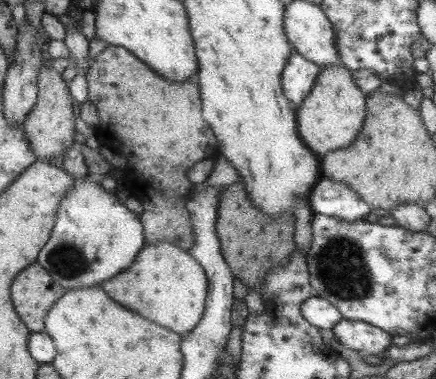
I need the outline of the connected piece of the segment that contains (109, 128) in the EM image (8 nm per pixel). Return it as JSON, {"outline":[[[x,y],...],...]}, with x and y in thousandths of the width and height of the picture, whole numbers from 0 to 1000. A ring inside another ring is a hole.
{"outline":[[[261,119],[243,121],[204,164],[195,206],[200,264],[218,280],[227,311],[227,330],[218,335],[222,372],[289,420],[287,449],[282,454],[259,449],[257,456],[268,462],[278,480],[296,480],[303,470],[307,491],[303,517],[317,525],[326,546],[326,562],[314,575],[328,604],[333,644],[381,633],[431,662],[445,646],[445,623],[424,538],[450,491],[431,475],[424,454],[450,427],[493,414],[500,396],[495,359],[484,346],[482,330],[459,306],[452,216],[427,211],[417,222],[394,222],[381,206],[353,195],[303,140]]]}

